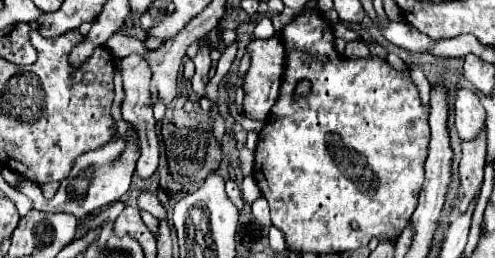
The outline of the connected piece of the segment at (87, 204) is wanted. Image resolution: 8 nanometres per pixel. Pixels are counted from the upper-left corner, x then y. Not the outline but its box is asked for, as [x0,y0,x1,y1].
[16,124,138,220]

